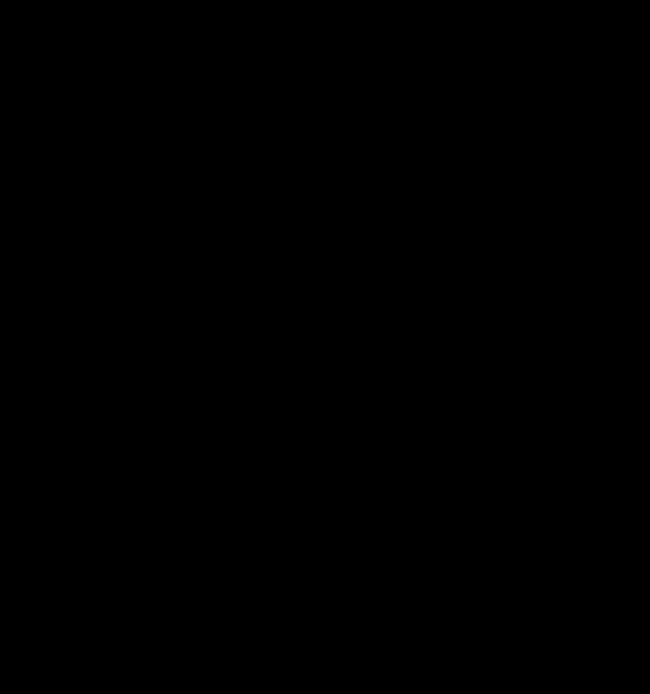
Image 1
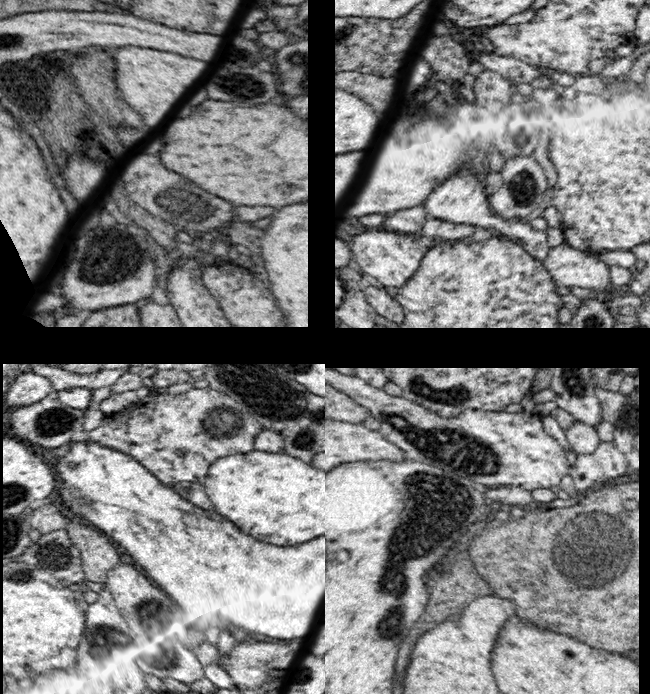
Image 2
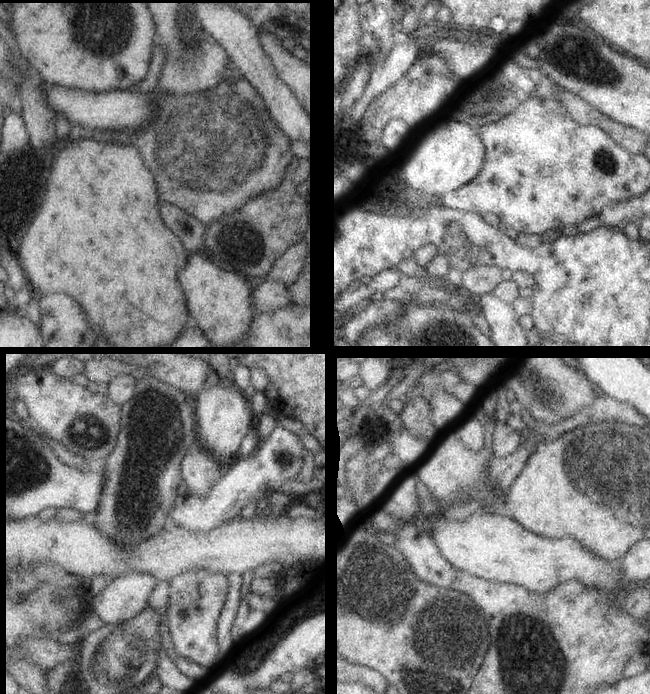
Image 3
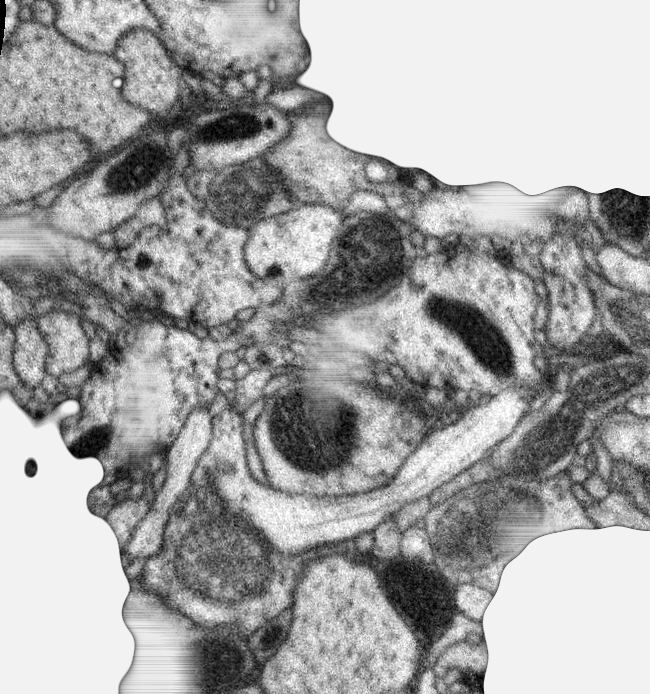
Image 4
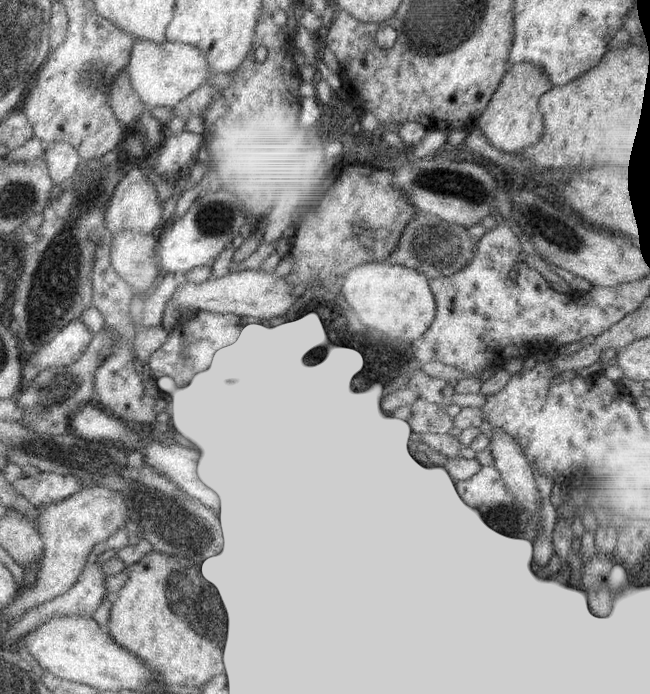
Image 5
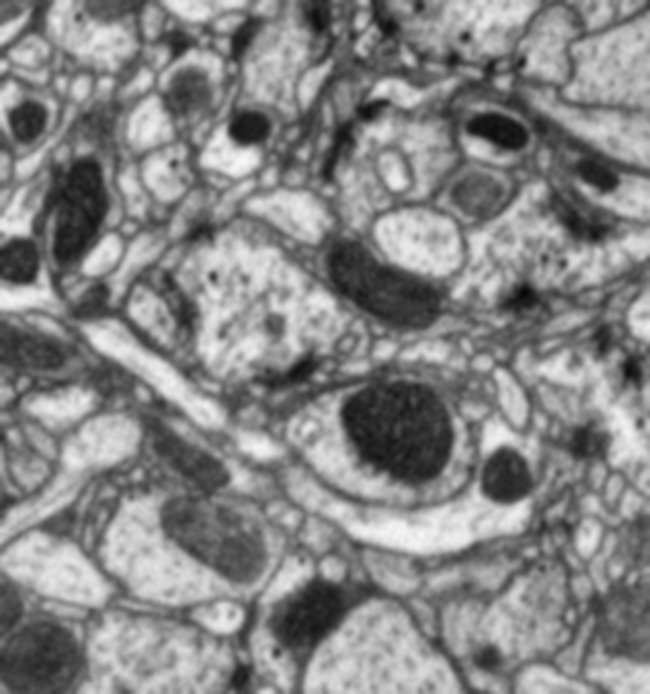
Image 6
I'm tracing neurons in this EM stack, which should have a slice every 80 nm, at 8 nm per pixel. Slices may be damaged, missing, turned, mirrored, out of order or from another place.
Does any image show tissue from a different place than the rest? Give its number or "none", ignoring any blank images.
2

